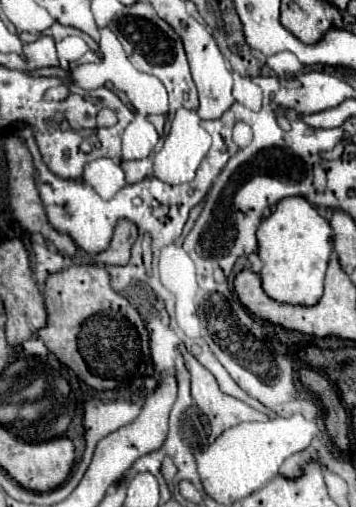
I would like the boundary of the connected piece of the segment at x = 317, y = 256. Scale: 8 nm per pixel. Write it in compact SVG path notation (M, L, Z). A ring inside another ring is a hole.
M281 199L273 213L257 229L257 253L263 263L259 271L263 291L279 303L305 307L315 305L323 295L323 277L329 263L329 253L333 249L331 235L333 231L329 223L307 199Z

